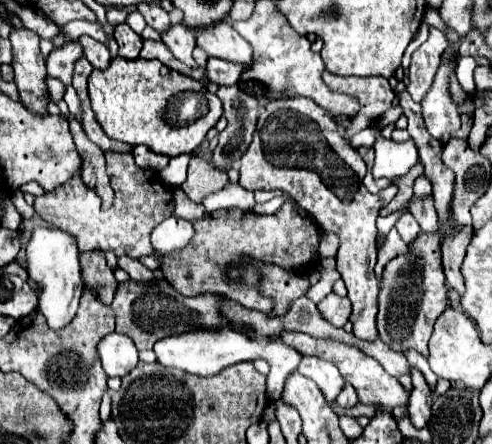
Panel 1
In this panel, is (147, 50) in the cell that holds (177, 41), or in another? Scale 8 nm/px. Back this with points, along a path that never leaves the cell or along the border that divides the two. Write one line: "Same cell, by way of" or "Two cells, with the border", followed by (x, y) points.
Two cells, with the border (162, 40), (176, 59), (185, 63), (188, 67), (196, 68), (197, 66)

